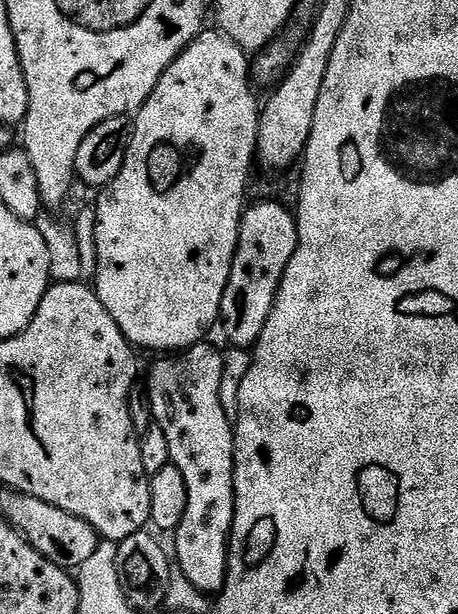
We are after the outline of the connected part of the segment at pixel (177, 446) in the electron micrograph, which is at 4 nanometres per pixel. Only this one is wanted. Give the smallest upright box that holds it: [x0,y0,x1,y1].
[146,344,234,595]

